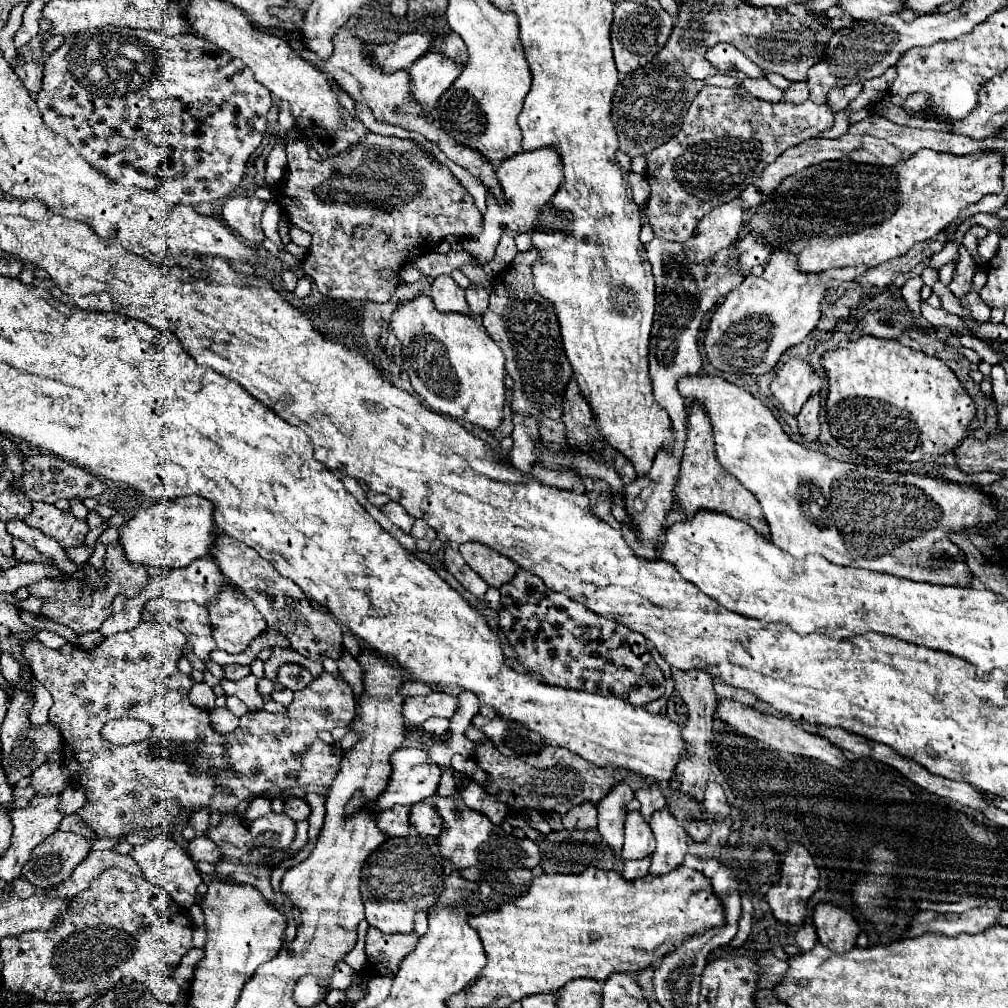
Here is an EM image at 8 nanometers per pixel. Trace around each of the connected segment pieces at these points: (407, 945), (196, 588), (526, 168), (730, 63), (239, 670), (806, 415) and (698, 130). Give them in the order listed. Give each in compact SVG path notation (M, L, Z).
M376 927L368 929L366 935L366 957L368 957L368 967L360 971L360 983L366 983L370 977L376 975L376 965L382 963L390 971L396 973L400 965L400 957L410 953L416 947L418 933L392 933L384 935Z
M196 559L188 567L168 569L164 589L142 589L146 599L166 597L172 601L196 601L208 605L218 599L224 575L212 559Z
M550 147L526 151L510 159L504 159L500 165L496 165L496 177L502 189L504 207L502 207L502 201L492 197L492 193L486 193L486 211L482 213L482 231L478 233L478 237L468 237L462 241L464 249L472 253L472 257L476 257L476 261L480 261L482 267L492 261L498 241L504 233L512 231L520 235L534 229L540 209L546 207L546 203L550 201L550 197L558 191L558 185L562 183L562 161L558 153Z
M718 43L718 45L710 47L706 53L706 59L720 71L728 71L728 69L736 67L746 77L764 77L764 71L730 43Z
M226 665L224 667L224 677L230 679L230 681L244 679L246 675L250 675L250 667L248 665Z
M814 395L810 401L804 403L802 411L798 413L798 433L804 437L804 441L816 441L820 433L820 421L818 421L818 411L820 411L820 395Z
M704 87L694 97L676 137L646 155L646 181L652 191L642 211L652 225L654 237L688 241L706 213L736 199L752 181L758 181L764 167L778 155L788 147L818 137L832 125L834 115L828 105L816 105L810 99L804 103L768 103L758 101L742 87Z

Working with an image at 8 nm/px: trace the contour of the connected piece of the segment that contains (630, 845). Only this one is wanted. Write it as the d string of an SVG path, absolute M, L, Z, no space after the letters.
M638 811L626 815L626 835L622 859L644 859L650 857L656 849L656 841L652 837L650 825L640 817Z

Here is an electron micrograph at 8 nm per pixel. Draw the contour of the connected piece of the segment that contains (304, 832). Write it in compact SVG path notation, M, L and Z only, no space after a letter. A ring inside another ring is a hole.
M308 820L298 821L296 823L296 837L295 840L290 844L292 851L299 851L304 848L308 840Z

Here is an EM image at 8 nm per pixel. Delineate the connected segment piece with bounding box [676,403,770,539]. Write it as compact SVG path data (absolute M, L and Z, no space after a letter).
M698 403L692 407L692 411L688 415L688 437L686 437L686 447L684 447L684 461L680 465L680 481L676 485L676 501L682 505L686 517L694 517L698 511L726 513L732 519L746 521L762 537L770 539L770 531L760 513L760 505L758 505L756 497L716 463L712 425L708 423L706 411Z

